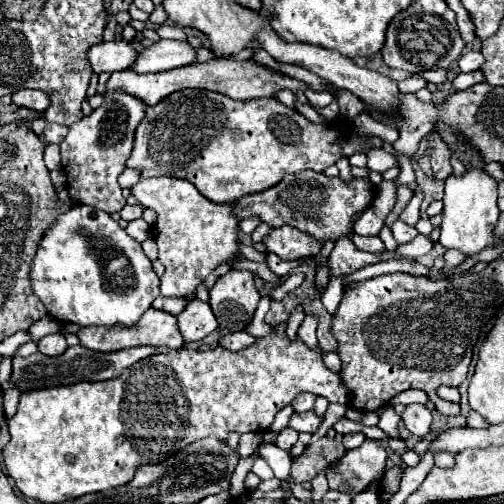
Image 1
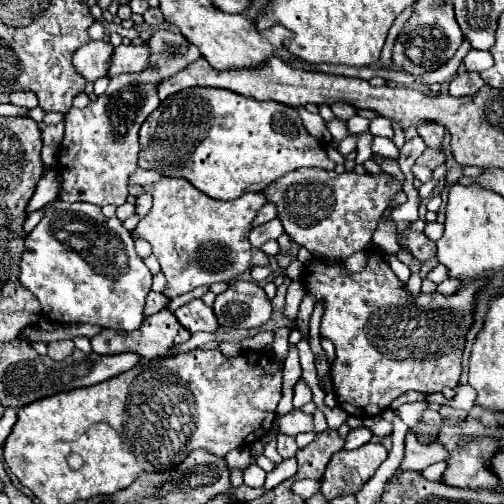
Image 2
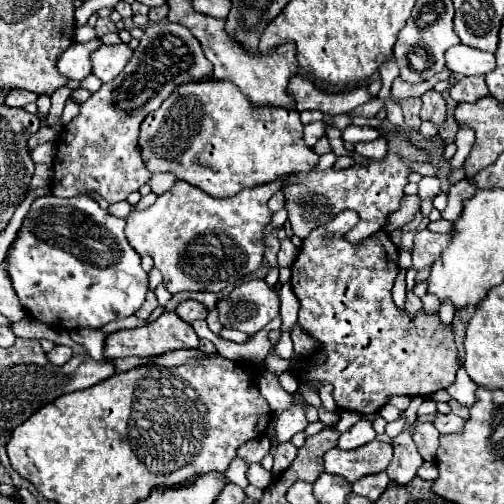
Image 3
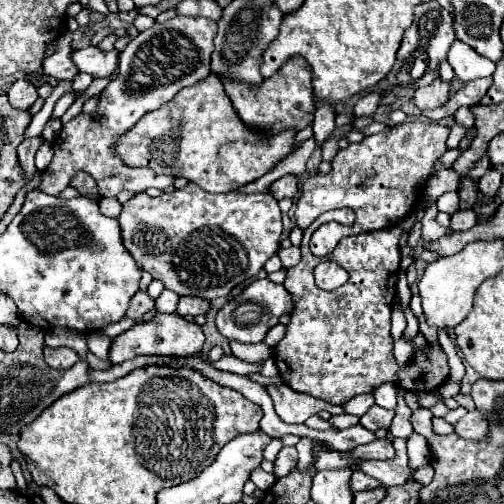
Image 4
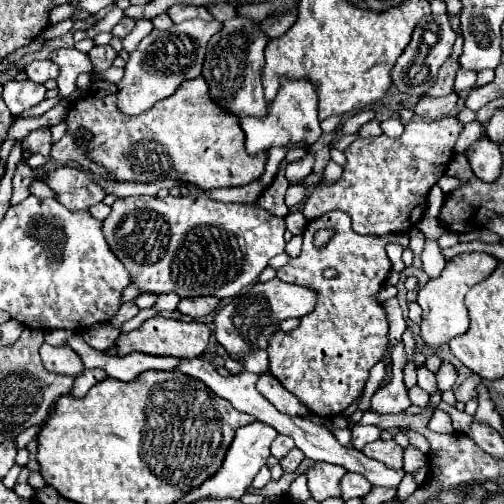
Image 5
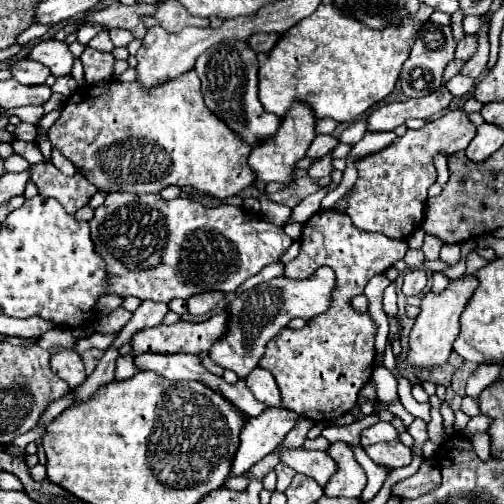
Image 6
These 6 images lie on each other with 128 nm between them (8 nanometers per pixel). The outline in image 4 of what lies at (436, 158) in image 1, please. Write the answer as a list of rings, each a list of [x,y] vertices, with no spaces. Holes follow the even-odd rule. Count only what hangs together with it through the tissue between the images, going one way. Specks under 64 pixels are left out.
[[[436,78],[432,84],[428,84],[424,88],[418,88],[414,92],[414,98],[416,98],[416,106],[420,110],[426,110],[426,108],[436,108],[436,106],[446,104],[448,94],[450,94],[450,82],[444,82],[442,78]]]

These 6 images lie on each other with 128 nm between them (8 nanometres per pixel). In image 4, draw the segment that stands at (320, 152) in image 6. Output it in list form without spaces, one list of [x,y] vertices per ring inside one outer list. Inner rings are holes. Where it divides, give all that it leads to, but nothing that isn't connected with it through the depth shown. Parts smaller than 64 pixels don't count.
[[[286,174],[282,176],[280,180],[276,180],[272,186],[270,186],[270,192],[272,196],[276,196],[276,200],[282,200],[282,198],[294,198],[296,192],[298,192],[298,178],[294,174]]]

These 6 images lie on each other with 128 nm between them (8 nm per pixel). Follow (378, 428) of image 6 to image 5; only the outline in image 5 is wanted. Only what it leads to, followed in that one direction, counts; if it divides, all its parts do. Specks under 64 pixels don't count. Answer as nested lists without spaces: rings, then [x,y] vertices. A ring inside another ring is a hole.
[[[356,424],[352,430],[352,444],[356,450],[362,450],[366,444],[374,442],[380,438],[382,430],[378,426],[362,426],[362,424]]]

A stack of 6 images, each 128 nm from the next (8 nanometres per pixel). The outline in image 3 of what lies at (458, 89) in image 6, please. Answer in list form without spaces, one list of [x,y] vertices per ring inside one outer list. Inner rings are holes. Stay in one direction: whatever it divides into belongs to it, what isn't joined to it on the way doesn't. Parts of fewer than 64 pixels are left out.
[[[458,44],[446,50],[446,68],[458,76],[476,76],[492,72],[496,68],[496,60],[490,52]]]

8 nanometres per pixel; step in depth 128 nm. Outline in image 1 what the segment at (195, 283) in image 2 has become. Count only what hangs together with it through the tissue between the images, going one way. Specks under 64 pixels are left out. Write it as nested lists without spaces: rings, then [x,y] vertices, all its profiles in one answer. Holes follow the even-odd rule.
[[[168,176],[144,178],[132,186],[132,196],[158,214],[152,234],[158,244],[160,262],[166,268],[160,284],[162,296],[186,296],[194,292],[222,262],[230,264],[240,254],[240,218],[236,216],[234,206],[210,202],[188,180]]]

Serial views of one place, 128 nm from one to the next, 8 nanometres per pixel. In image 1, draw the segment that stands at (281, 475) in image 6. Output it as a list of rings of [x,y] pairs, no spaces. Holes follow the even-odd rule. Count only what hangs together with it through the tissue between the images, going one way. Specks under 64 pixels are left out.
[[[284,428],[284,430],[278,434],[278,438],[276,438],[274,444],[276,444],[278,448],[282,448],[282,450],[290,450],[296,442],[298,442],[298,432],[292,430],[292,428]]]

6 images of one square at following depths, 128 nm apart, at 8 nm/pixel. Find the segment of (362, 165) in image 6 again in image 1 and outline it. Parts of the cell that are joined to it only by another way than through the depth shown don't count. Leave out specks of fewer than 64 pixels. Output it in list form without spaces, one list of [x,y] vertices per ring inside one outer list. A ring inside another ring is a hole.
[[[302,170],[284,176],[284,180],[264,192],[240,198],[236,204],[236,212],[240,218],[260,216],[262,222],[270,224],[272,228],[294,226],[314,240],[326,244],[328,240],[336,242],[342,236],[352,236],[354,216],[368,210],[372,206],[372,198],[374,186],[366,178],[352,178],[350,182],[344,182],[338,176],[330,178],[314,170]]]

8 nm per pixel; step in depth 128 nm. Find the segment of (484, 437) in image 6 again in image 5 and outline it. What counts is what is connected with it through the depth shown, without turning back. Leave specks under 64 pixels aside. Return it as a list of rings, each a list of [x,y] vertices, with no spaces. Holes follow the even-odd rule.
[[[440,402],[440,404],[438,404],[438,408],[440,408],[440,410],[444,410],[444,412],[448,412],[448,414],[452,416],[454,430],[460,430],[460,432],[464,432],[464,434],[468,434],[468,432],[470,432],[470,424],[472,424],[472,420],[474,420],[470,414],[460,412],[460,410],[456,410],[456,408],[448,406],[446,402]]]

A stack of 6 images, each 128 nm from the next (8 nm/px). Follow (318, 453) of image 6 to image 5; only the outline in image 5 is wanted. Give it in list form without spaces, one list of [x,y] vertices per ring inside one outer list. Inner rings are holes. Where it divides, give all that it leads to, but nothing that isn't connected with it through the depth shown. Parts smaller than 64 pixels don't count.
[[[314,462],[306,472],[308,488],[314,500],[322,502],[332,496],[340,496],[340,478],[346,474],[344,468],[328,462]]]

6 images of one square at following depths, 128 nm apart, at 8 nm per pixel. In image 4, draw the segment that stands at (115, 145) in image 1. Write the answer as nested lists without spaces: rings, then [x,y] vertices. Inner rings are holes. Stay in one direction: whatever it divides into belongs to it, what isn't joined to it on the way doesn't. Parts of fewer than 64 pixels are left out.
[[[176,16],[164,24],[140,32],[126,50],[120,54],[120,74],[110,82],[94,114],[78,114],[60,130],[60,144],[54,144],[54,158],[42,172],[38,190],[58,196],[70,182],[72,174],[84,170],[98,182],[100,194],[106,198],[116,196],[122,190],[144,192],[154,186],[166,190],[174,184],[174,176],[158,176],[148,168],[128,168],[114,154],[114,142],[120,134],[128,132],[146,112],[152,112],[172,100],[178,90],[204,80],[210,74],[210,40],[216,36],[216,22],[208,18],[182,18]],[[94,116],[100,116],[96,122]]]

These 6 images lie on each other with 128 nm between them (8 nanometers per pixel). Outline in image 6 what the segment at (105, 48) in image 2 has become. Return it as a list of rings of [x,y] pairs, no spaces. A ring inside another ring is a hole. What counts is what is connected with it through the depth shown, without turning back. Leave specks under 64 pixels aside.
[[[18,60],[14,62],[8,72],[12,74],[14,80],[18,80],[20,84],[28,84],[28,86],[34,86],[34,84],[44,84],[44,80],[48,78],[48,68],[44,64],[36,64],[34,60]]]

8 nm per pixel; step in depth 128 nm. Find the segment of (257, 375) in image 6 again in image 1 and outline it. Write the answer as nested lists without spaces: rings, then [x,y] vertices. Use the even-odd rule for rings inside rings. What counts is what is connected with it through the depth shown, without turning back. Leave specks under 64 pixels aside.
[[[310,410],[310,412],[294,412],[292,414],[292,418],[290,418],[290,428],[294,428],[294,430],[298,430],[298,432],[316,432],[318,430],[318,426],[320,426],[320,418],[314,414],[314,410]]]

